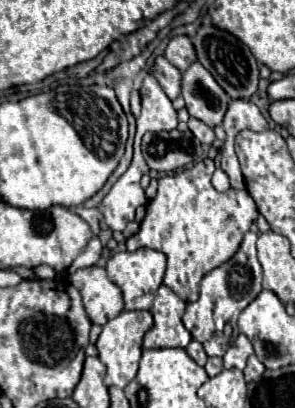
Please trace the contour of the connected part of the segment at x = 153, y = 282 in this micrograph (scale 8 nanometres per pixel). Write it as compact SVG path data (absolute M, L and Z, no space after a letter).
M142 248L138 252L116 252L106 264L108 278L124 294L126 310L150 310L152 308L152 300L154 300L156 290L162 284L164 270L166 270L166 256L162 256L162 252L150 250L150 248Z

